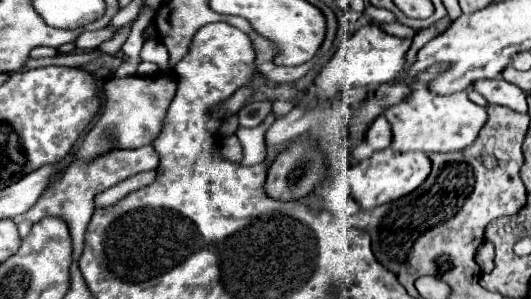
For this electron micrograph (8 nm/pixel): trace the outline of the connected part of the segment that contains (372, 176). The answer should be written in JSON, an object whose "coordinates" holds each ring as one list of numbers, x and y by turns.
{"coordinates":[[392,148,374,152,370,158,360,160,356,166,352,166,350,172,352,194,362,210,382,206,416,190,428,178,430,166,432,162,426,152,392,152]]}

